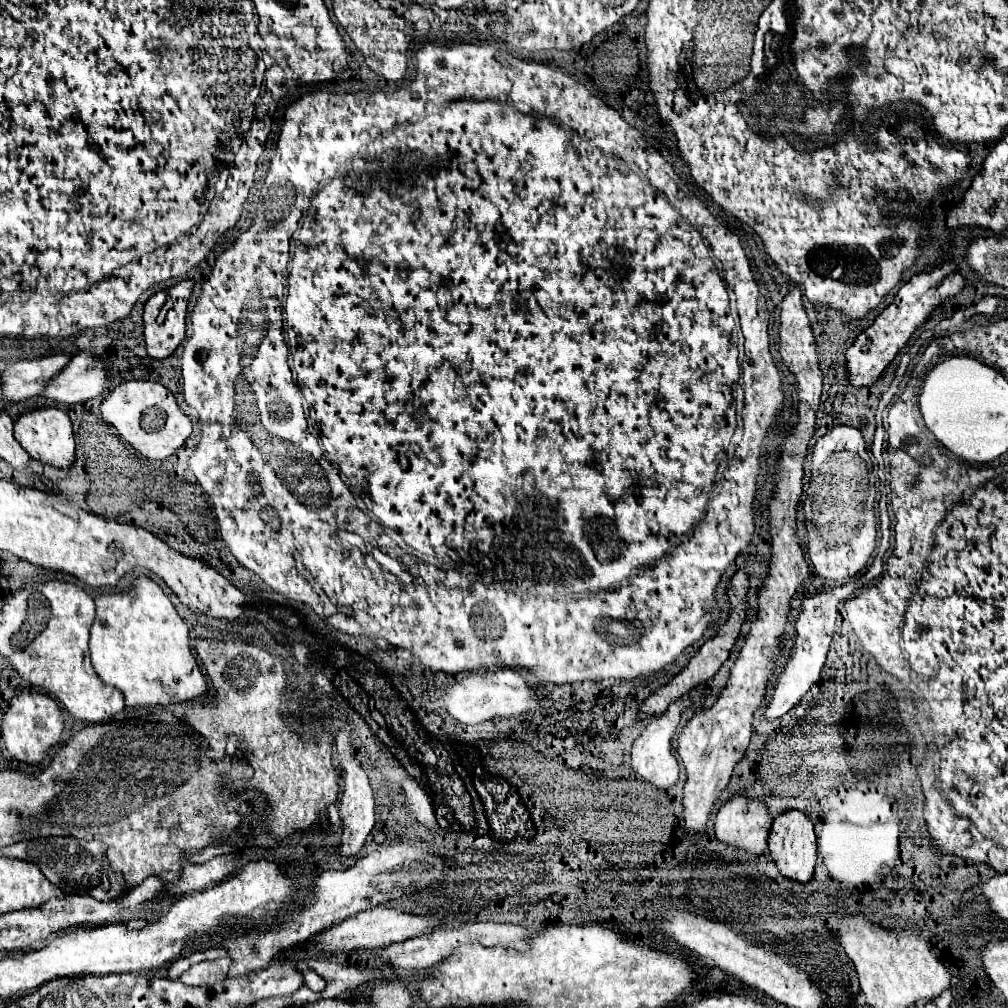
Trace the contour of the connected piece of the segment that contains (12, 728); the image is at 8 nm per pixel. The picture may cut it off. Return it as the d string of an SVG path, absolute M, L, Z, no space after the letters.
M24 692L24 694L12 698L12 702L8 706L8 712L6 712L4 724L2 724L2 738L4 738L8 752L16 760L36 766L42 762L46 752L60 742L62 730L64 730L64 720L62 720L62 712L60 712L56 700L46 694L40 694L40 692Z

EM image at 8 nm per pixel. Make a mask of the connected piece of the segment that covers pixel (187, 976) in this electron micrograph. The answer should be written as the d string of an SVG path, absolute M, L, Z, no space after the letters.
M216 958L216 960L202 960L194 964L190 970L186 970L178 980L188 986L202 986L206 982L222 982L228 976L230 958Z

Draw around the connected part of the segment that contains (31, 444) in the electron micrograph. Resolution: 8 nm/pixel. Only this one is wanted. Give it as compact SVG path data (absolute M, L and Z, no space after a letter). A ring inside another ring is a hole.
M50 406L28 410L28 412L20 414L18 420L14 422L14 434L16 434L16 440L20 442L20 446L30 454L32 460L50 464L58 470L72 468L72 464L76 460L76 454L74 454L76 442L74 442L74 434L72 434L72 422L64 410L50 408Z

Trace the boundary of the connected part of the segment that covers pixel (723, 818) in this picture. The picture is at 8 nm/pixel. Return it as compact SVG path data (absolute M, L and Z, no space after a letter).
M736 794L720 808L714 830L726 846L760 856L768 850L770 824L772 818L764 802Z

